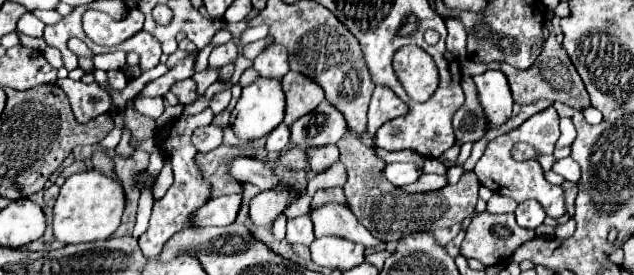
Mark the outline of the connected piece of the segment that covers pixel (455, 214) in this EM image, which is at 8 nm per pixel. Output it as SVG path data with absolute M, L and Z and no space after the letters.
M353 130L337 142L337 148L341 150L341 162L347 170L347 182L343 186L347 204L357 220L381 242L397 242L417 230L451 228L453 224L461 224L475 210L479 180L473 172L463 176L457 186L445 186L433 194L407 194L383 176L387 162L383 162L371 146L365 146Z

